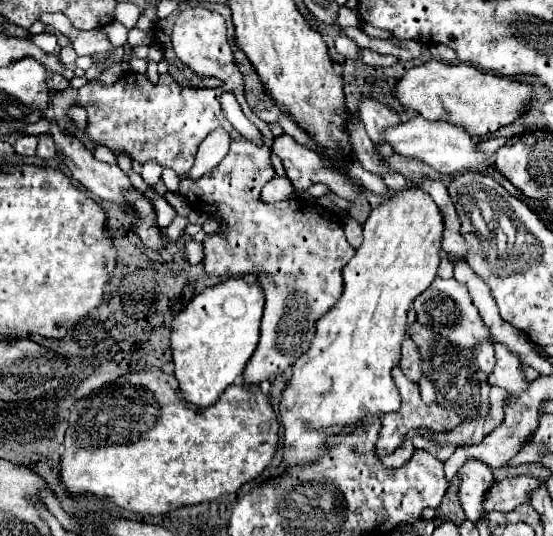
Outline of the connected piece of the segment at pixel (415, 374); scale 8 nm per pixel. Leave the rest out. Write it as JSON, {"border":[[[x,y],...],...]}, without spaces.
{"border":[[[404,340],[402,344],[402,360],[400,360],[400,368],[404,372],[404,376],[408,380],[412,380],[414,384],[420,382],[422,378],[422,368],[420,368],[420,354],[418,354],[418,348],[412,340]]]}

